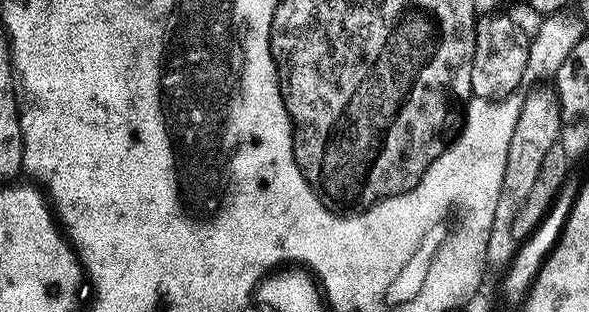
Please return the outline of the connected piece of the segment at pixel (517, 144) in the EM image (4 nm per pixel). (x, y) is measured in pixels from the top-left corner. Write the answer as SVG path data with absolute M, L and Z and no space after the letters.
M545 98L524 99L515 124L515 132L511 132L511 148L507 148L507 168L503 168L503 184L499 188L499 200L495 204L495 218L491 220L491 236L487 240L485 261L490 267L508 267L514 254L519 249L519 240L513 234L515 216L519 216L519 208L527 204L531 196L531 188L535 188L535 180L539 180L539 168L543 168L543 160L551 148L559 142L559 114Z

